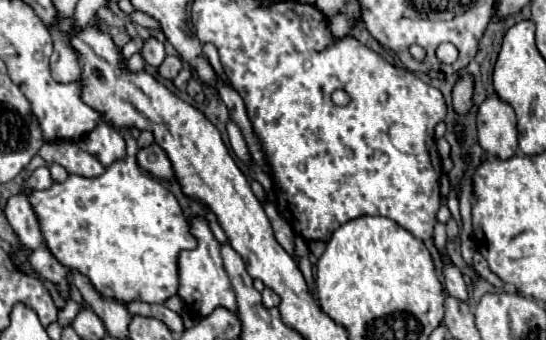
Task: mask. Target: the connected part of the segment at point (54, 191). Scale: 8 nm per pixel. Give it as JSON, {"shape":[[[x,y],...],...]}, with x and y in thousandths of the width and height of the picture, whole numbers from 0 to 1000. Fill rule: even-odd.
{"shape":[[[225,374],[222,397],[233,421],[233,468],[211,474],[192,497],[185,521],[174,526],[126,515],[115,538],[97,532],[90,556],[60,562],[53,574],[53,597],[71,644],[86,732],[101,750],[101,762],[108,762],[108,774],[115,774],[115,785],[156,809],[189,874],[203,874],[218,891],[299,891],[302,879],[324,862],[324,750],[335,732],[353,732],[361,709],[346,685],[346,662],[332,626],[321,574],[302,556],[284,521],[255,497],[247,474],[255,426],[240,379]]]}

